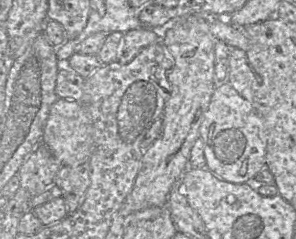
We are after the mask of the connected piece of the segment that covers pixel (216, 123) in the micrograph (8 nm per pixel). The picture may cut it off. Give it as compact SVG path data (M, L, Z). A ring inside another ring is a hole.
M228 82L223 83L220 86L217 86L213 92L213 95L211 97L210 103L207 107L207 110L204 114L203 121L200 126L200 137L203 140L204 143L204 154L206 158L206 168L212 172L214 175L219 177L220 179L227 181L229 183L233 184L243 184L246 183L248 180L253 179L255 175L260 172L266 165L266 157L265 157L265 144L261 138L261 130L262 130L263 121L261 117L256 112L253 105L245 99L242 95L238 93ZM247 160L247 174L242 176L239 173L240 168L242 167L243 162Z

